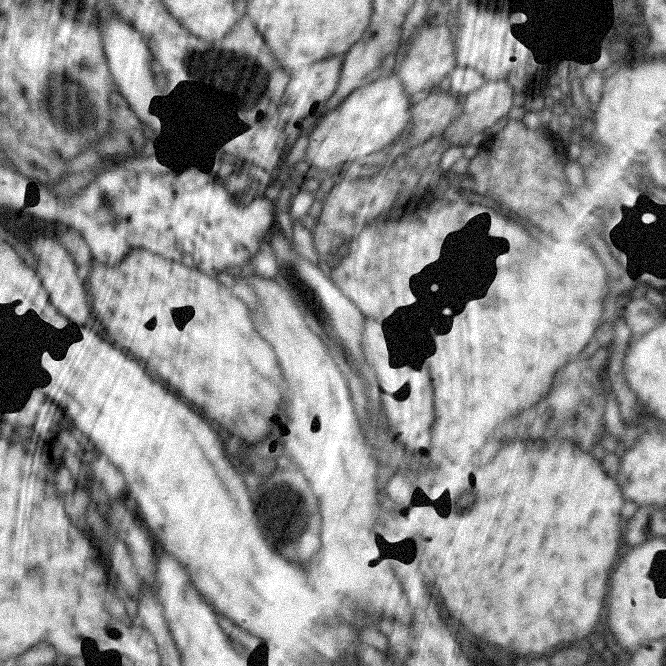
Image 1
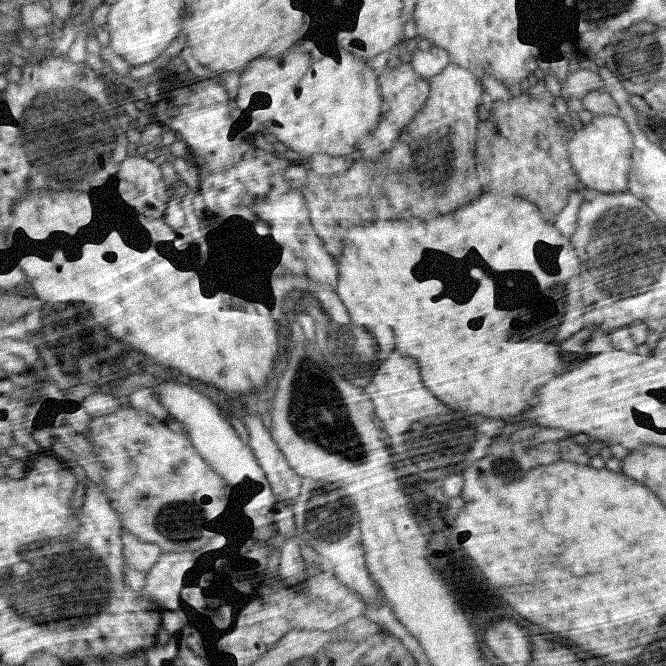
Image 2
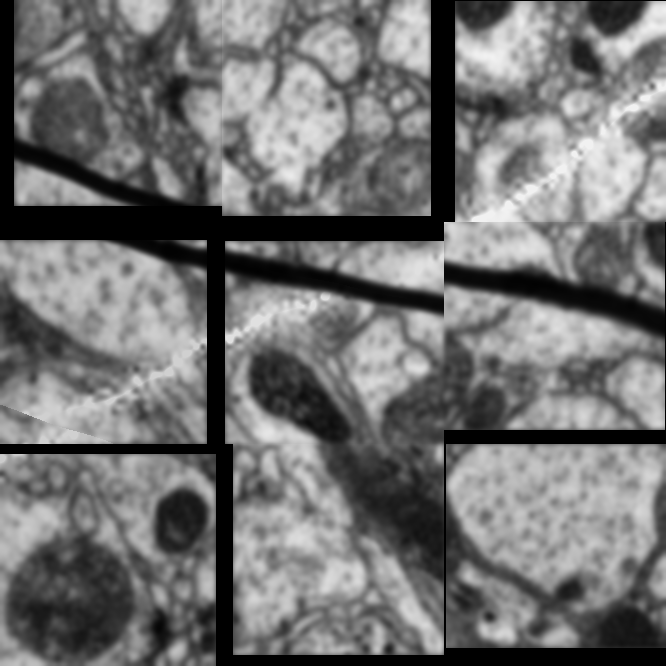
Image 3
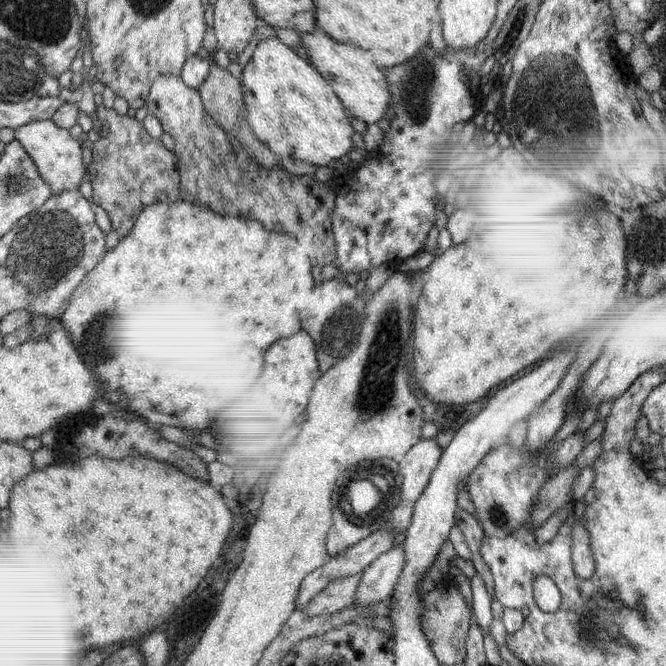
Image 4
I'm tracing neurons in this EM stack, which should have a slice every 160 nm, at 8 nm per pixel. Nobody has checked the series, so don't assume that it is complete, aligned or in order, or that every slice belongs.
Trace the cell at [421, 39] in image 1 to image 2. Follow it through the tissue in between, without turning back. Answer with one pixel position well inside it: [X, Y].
[371, 23]

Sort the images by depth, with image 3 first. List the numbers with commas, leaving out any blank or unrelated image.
3, 2, 4, 1

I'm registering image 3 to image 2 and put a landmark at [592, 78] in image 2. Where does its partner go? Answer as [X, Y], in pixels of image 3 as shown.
[611, 91]

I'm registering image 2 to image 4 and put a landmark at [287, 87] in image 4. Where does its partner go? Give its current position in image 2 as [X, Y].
[334, 92]

